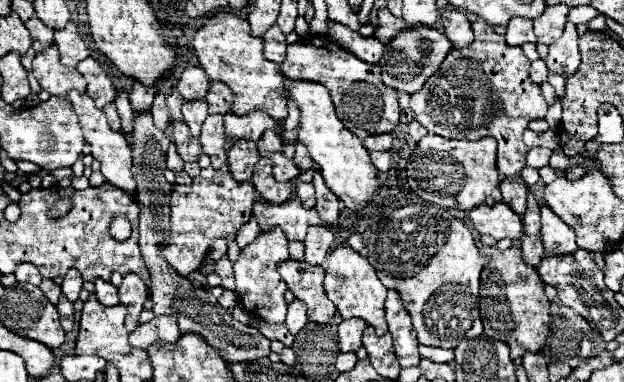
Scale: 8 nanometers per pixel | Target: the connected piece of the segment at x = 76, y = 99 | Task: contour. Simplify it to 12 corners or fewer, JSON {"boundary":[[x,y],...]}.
{"boundary":[[68,91],[106,181],[134,195],[132,151],[88,93]]}

